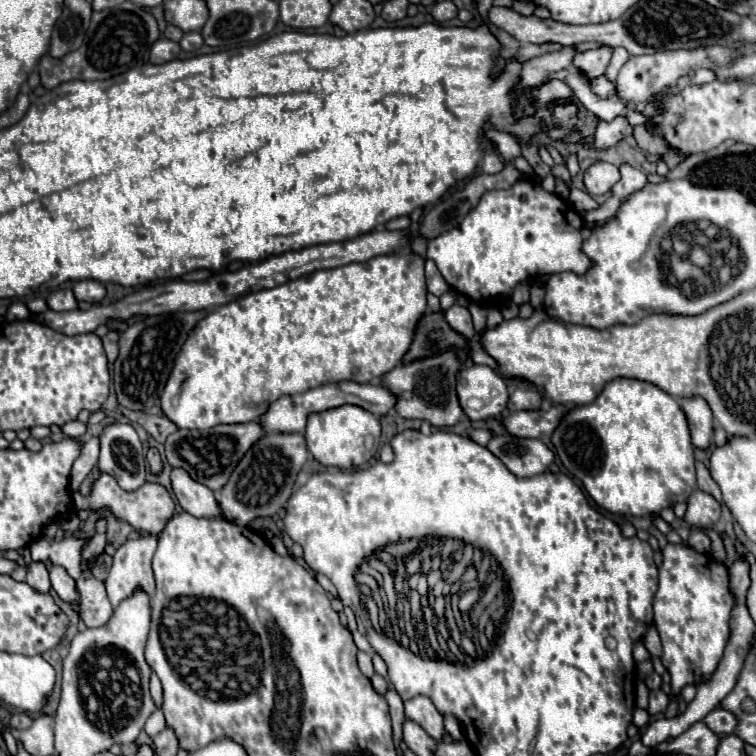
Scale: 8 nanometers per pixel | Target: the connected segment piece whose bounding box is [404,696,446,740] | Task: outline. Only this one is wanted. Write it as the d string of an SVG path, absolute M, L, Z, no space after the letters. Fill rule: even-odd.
M414 696L412 700L404 702L404 708L406 708L406 718L420 724L434 740L442 740L446 736L444 716L438 712L438 708L428 696Z

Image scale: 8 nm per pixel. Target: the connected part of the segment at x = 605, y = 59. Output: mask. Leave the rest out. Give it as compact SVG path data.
M602 46L598 50L588 50L588 52L576 54L572 60L572 66L584 76L586 82L590 82L604 74L610 58L612 58L612 48Z

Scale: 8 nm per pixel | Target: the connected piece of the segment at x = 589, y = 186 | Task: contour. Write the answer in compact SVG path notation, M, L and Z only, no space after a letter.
M594 162L584 172L584 186L588 194L606 194L616 184L616 180L620 180L620 172L608 162Z

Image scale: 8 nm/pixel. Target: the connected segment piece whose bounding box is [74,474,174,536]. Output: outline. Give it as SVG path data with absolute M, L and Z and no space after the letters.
M100 474L100 478L98 478L98 482L96 482L96 486L94 486L94 490L92 490L92 494L88 496L88 498L84 498L84 496L80 496L80 494L76 494L74 496L74 504L76 504L76 508L110 508L118 518L122 518L122 520L126 520L128 524L132 524L138 532L146 532L146 534L154 534L154 536L158 536L162 530L164 530L164 526L166 526L166 522L172 518L172 514L174 514L174 500L170 498L170 494L166 492L166 488L164 486L160 486L160 484L154 484L154 482L146 482L140 490L134 490L134 492L126 492L126 490L122 490L118 484L116 484L116 480L112 480L112 476L108 476L108 474Z

